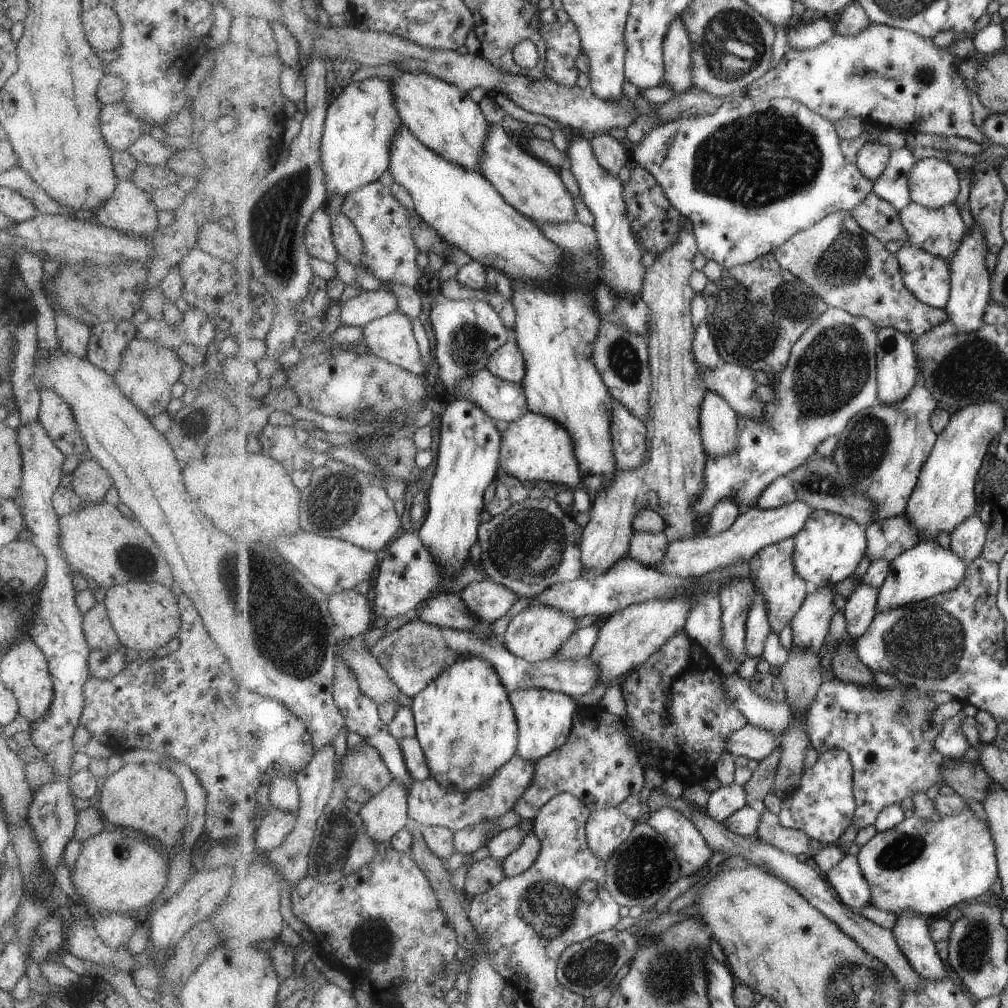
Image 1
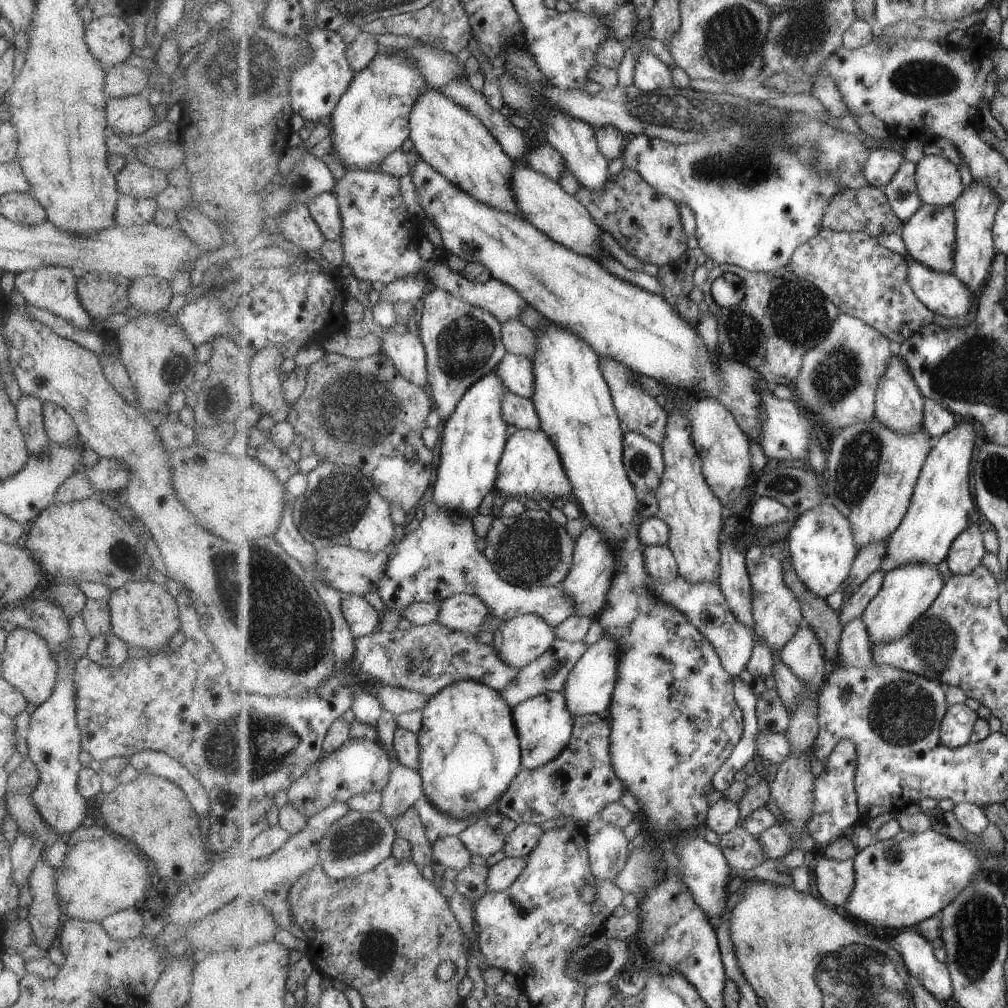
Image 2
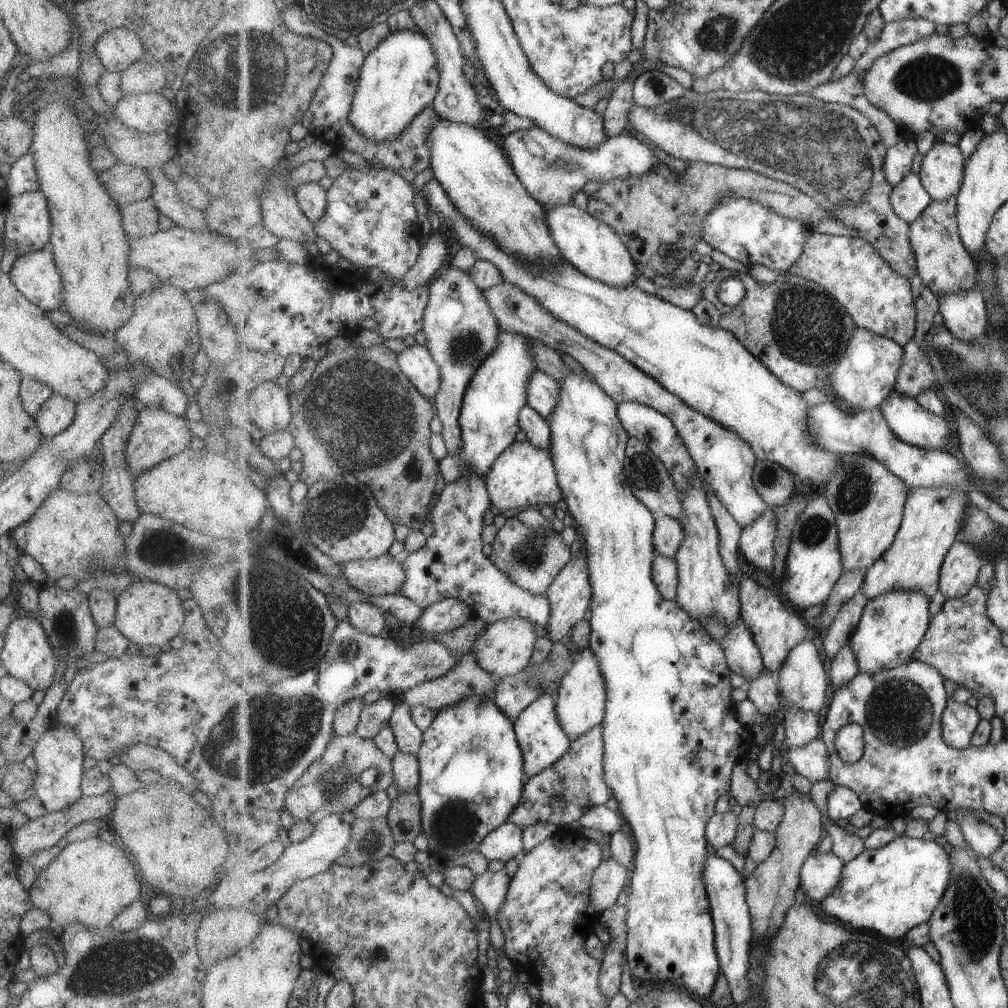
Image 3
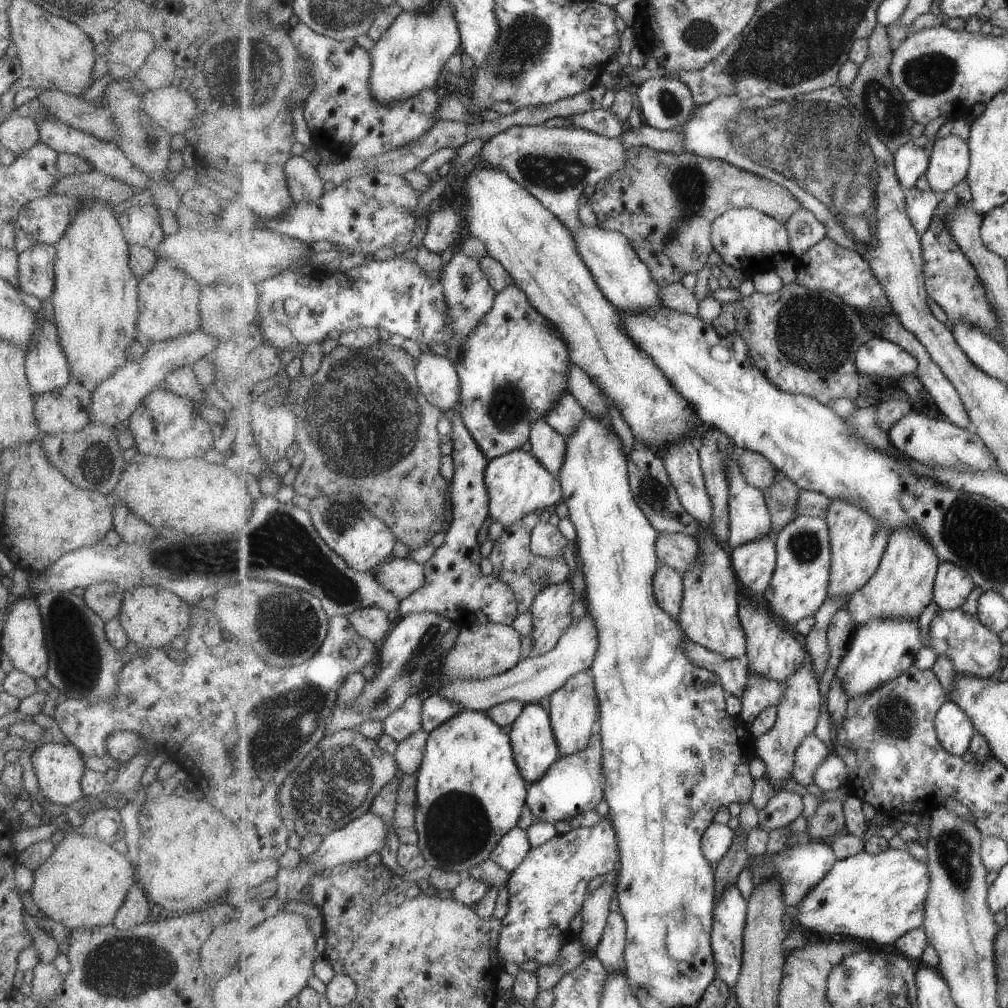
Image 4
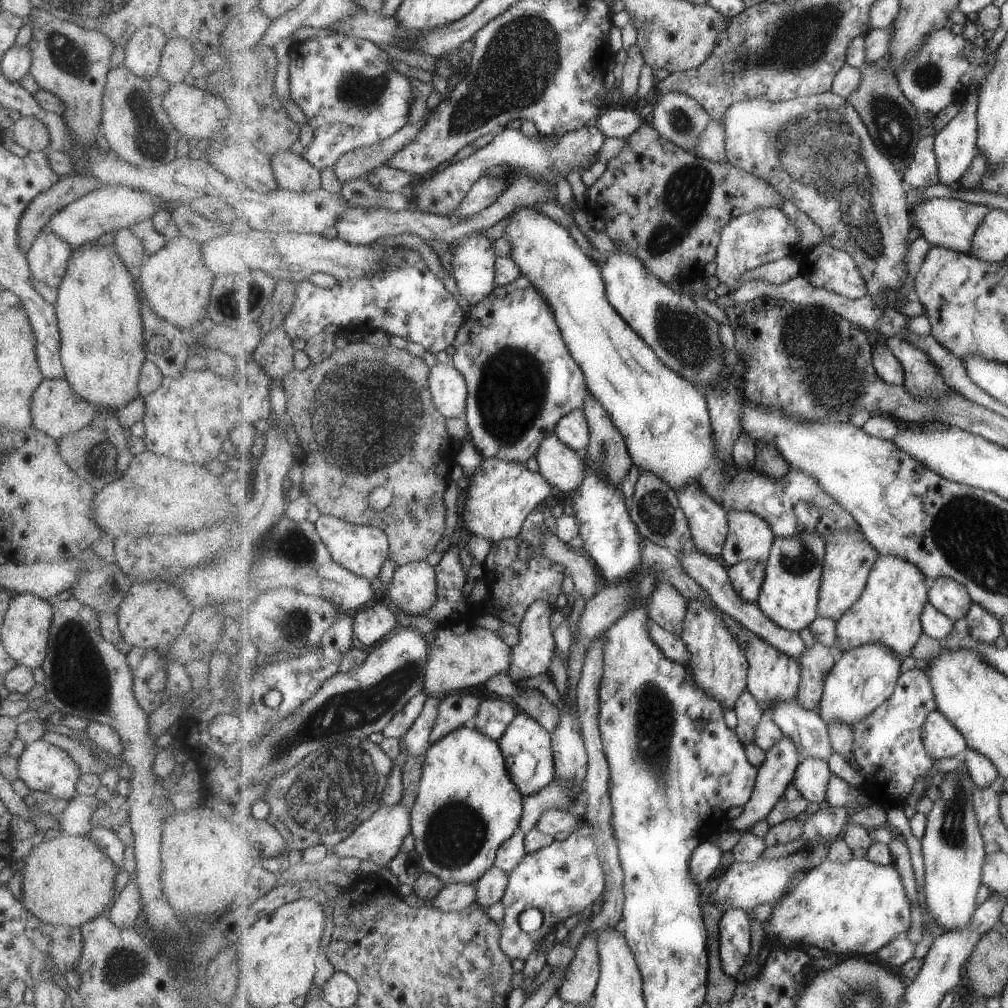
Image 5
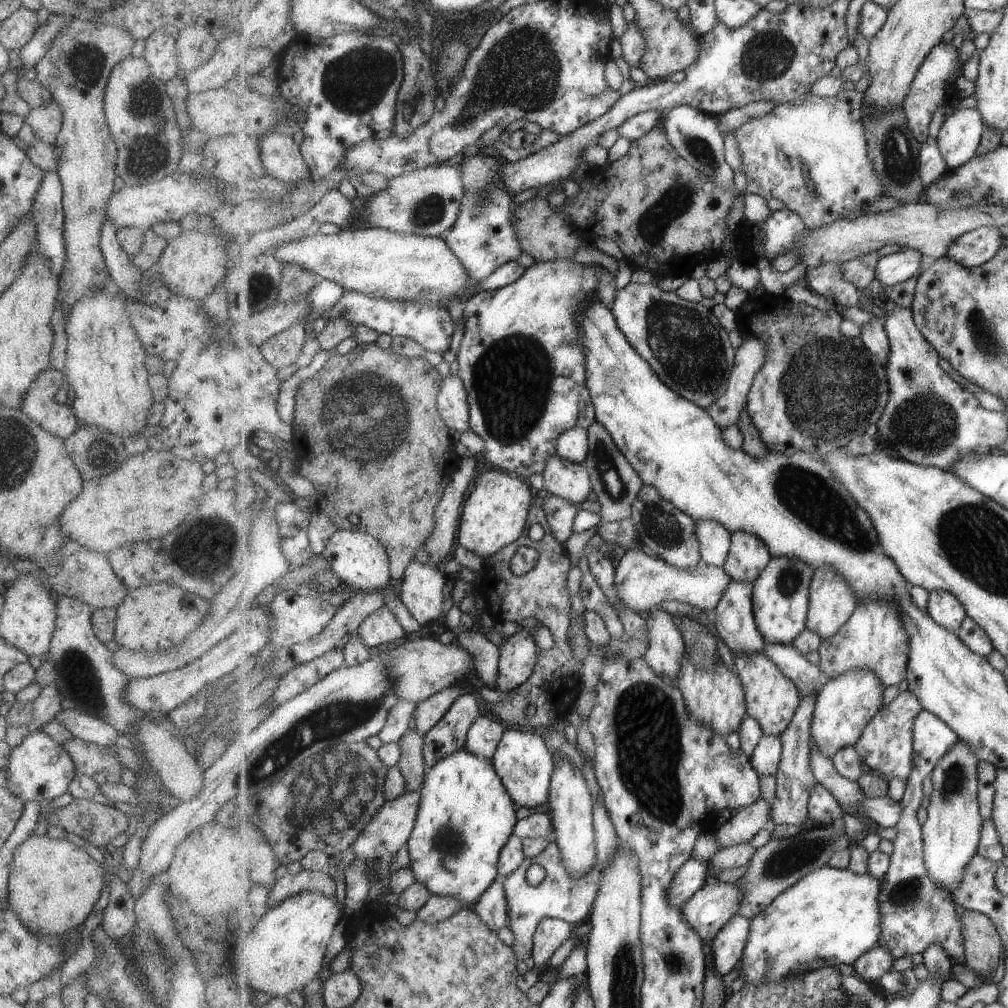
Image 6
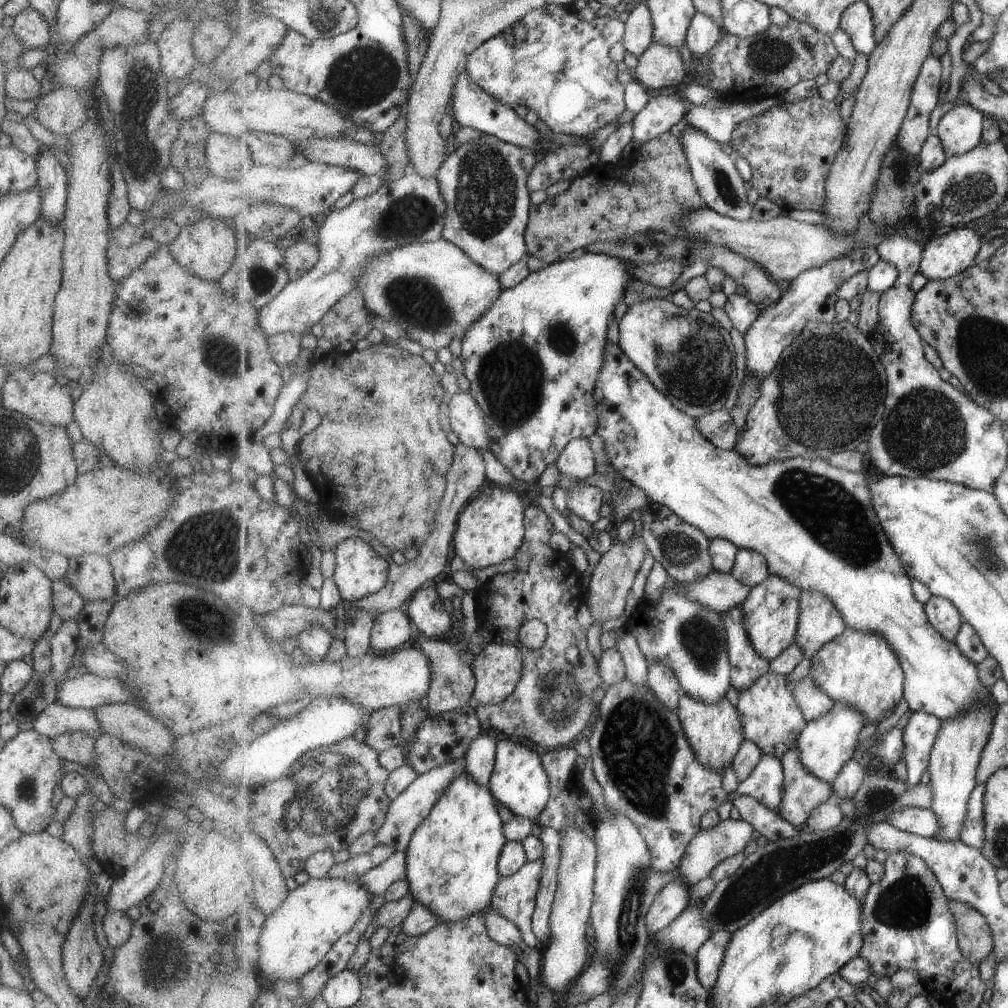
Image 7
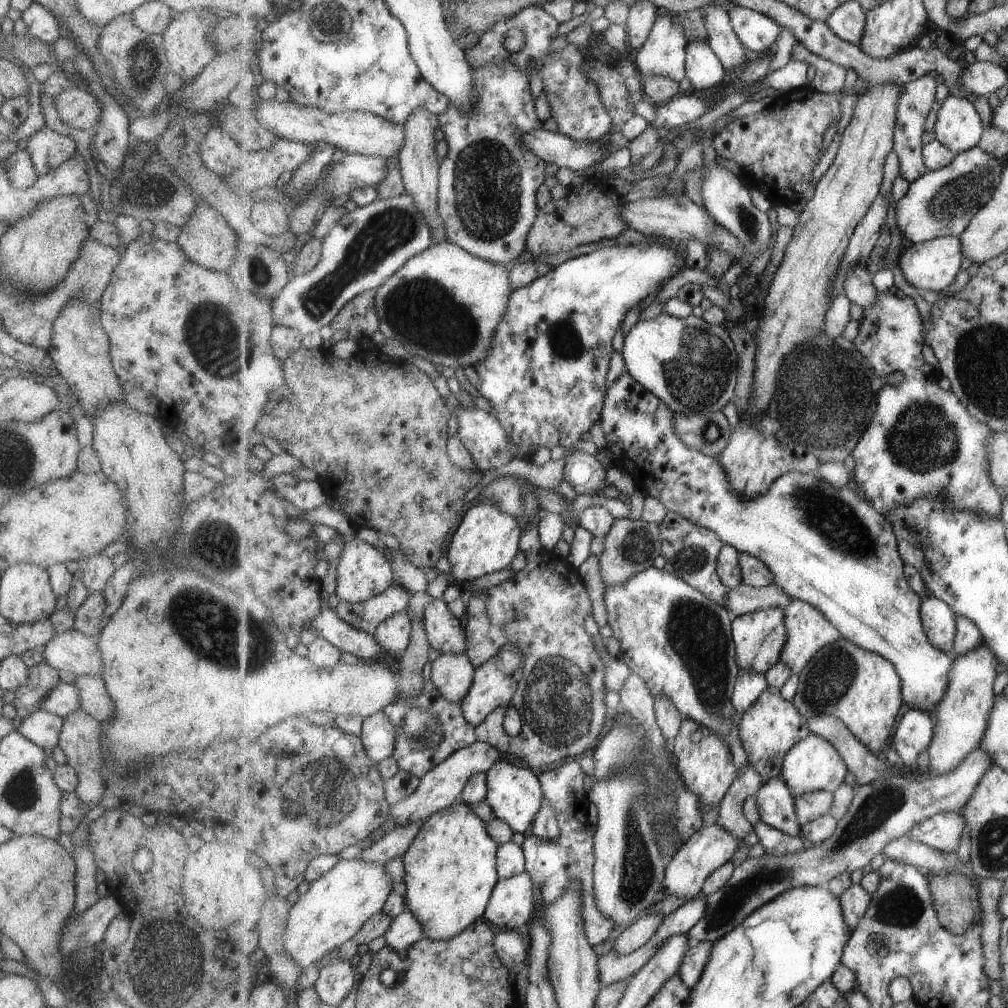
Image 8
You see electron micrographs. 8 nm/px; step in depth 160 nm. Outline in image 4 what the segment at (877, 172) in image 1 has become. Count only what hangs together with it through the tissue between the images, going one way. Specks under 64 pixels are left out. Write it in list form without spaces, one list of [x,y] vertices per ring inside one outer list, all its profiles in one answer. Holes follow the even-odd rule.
[[[921,135],[916,139],[911,139],[894,155],[899,182],[906,189],[909,190],[915,187],[917,180],[923,174],[927,174],[936,140],[936,137],[933,140],[929,140],[927,136]]]

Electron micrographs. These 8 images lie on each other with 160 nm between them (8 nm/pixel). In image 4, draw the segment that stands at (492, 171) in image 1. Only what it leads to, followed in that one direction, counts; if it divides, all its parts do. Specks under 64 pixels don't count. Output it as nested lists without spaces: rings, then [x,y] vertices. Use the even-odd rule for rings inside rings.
[[[582,225],[574,234],[579,252],[586,260],[595,280],[605,293],[605,296],[619,311],[635,313],[663,305],[660,295],[660,284],[654,279],[651,267],[635,250],[634,244],[623,233],[608,231],[601,226],[589,228]]]

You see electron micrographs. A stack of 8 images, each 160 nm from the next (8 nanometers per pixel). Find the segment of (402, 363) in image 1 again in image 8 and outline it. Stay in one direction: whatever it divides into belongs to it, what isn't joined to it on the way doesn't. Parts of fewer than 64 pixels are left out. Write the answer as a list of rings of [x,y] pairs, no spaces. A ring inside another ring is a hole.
[[[459,409],[454,412],[459,420],[457,432],[461,440],[473,455],[476,468],[483,472],[492,471],[508,465],[516,458],[510,445],[510,436],[507,429],[492,412],[485,412],[481,409]]]

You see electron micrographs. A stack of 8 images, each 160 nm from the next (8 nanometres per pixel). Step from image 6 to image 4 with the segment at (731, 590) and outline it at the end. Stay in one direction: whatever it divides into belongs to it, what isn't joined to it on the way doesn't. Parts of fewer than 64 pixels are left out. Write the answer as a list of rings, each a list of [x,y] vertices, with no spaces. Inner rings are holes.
[[[761,537],[737,547],[730,555],[741,586],[751,595],[763,595],[776,569],[776,541]]]

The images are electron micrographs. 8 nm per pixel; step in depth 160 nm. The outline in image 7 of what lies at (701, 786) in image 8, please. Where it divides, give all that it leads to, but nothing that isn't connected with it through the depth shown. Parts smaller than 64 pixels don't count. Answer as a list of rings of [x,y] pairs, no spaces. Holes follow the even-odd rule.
[[[683,694],[678,713],[687,738],[690,740],[690,745],[694,748],[698,759],[707,768],[717,769],[724,776],[738,755],[742,742],[746,739],[743,734],[739,708],[737,706],[735,708],[725,697],[715,704],[707,704],[705,701],[699,701],[695,697]]]

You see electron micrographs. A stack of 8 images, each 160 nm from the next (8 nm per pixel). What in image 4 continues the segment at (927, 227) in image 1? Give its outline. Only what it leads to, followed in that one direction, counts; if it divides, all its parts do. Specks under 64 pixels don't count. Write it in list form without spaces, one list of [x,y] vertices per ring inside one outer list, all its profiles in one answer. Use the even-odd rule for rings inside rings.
[[[967,178],[957,183],[938,204],[930,229],[924,235],[921,235],[926,287],[928,288],[928,296],[941,306],[947,314],[947,324],[951,328],[961,321],[979,325],[983,332],[989,333],[991,337],[1001,343],[1000,322],[994,305],[988,299],[986,285],[980,279],[978,269],[975,268],[970,257],[967,256],[967,253],[964,252],[951,234],[945,220],[945,218],[950,219],[950,216],[957,209],[973,202],[973,197],[972,188]]]

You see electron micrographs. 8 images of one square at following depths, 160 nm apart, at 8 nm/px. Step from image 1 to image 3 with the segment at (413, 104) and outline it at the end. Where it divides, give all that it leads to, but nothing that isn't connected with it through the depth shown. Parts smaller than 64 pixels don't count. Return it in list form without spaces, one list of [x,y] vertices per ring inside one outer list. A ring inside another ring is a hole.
[[[439,118],[430,132],[428,141],[432,148],[431,168],[435,178],[439,179],[458,211],[470,219],[479,231],[486,233],[488,237],[493,237],[503,249],[509,254],[513,253],[515,257],[522,257],[529,261],[565,260],[552,237],[546,219],[547,208],[527,190],[526,185],[515,172],[506,150],[495,140],[491,140],[489,133],[485,131],[485,126],[454,123]]]

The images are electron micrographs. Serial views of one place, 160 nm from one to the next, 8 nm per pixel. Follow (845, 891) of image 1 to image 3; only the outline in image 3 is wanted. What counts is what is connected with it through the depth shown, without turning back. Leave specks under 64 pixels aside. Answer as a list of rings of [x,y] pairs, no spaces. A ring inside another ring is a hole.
[[[819,848],[802,866],[800,888],[809,901],[822,903],[838,889],[845,868],[846,862],[840,856],[832,850],[821,851]]]

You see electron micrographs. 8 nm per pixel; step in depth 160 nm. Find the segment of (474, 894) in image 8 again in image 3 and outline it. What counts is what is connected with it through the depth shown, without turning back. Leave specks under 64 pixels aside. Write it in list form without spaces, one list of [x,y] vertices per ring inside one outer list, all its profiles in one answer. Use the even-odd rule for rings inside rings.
[[[474,696],[438,711],[433,724],[424,731],[424,741],[418,757],[421,782],[417,791],[422,798],[422,827],[430,840],[429,852],[436,860],[451,864],[451,859],[455,857],[478,851],[483,839],[503,823],[507,823],[511,813],[520,804],[527,781],[524,754],[514,720],[493,699]],[[461,746],[463,754],[467,756],[467,766],[463,770],[451,770],[453,774],[447,774],[449,764],[461,754]]]

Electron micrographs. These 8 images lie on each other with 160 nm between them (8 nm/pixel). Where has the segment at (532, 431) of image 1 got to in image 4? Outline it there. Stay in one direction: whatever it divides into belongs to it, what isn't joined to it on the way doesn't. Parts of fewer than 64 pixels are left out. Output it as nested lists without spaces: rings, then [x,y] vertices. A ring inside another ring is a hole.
[[[521,449],[494,458],[486,468],[486,485],[490,494],[490,514],[493,521],[500,522],[504,527],[518,523],[523,516],[531,512],[539,513],[543,508],[553,509],[561,500],[564,492],[559,477],[549,472],[545,465],[530,452],[523,452]]]

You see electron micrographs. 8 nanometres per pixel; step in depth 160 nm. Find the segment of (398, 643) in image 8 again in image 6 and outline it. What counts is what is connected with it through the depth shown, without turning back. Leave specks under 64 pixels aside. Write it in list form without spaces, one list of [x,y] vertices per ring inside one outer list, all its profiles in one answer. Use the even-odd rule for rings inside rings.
[[[386,605],[371,613],[358,628],[357,633],[374,651],[382,646],[392,647],[409,637],[399,624],[397,616],[393,614],[393,610]]]

